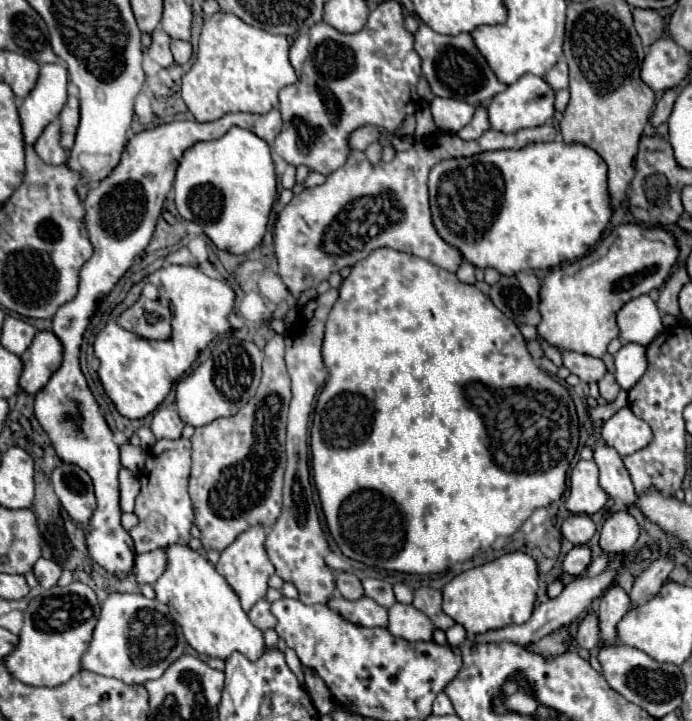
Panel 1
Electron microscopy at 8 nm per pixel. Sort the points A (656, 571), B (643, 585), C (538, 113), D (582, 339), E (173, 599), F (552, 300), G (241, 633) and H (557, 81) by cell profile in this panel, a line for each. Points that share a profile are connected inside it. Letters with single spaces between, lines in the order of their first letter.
A B
C
D F
E G
H

